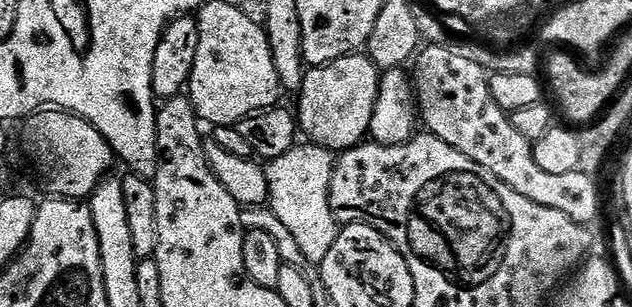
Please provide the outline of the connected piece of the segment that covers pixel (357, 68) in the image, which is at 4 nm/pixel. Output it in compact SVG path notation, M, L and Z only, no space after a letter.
M352 53L343 55L340 59L335 59L331 63L326 63L320 67L312 67L304 74L303 84L297 93L299 107L297 106L297 122L302 134L312 144L326 147L334 153L348 151L350 147L358 147L360 143L368 138L373 113L377 105L379 96L379 81L381 72L375 66L375 62L365 53Z

